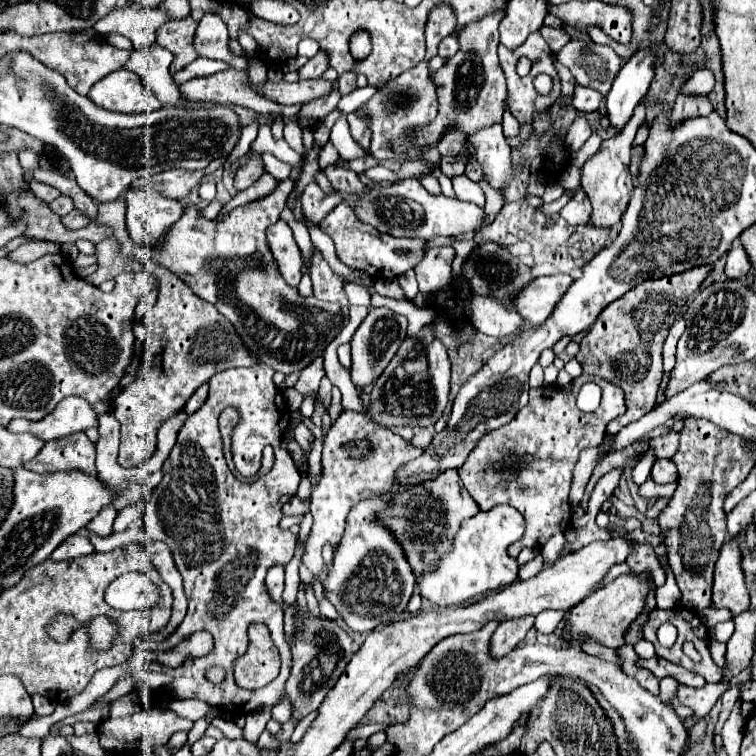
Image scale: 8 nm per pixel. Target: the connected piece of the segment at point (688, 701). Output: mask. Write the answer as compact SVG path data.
M717 683L717 685L705 685L701 689L691 689L691 687L679 687L677 697L681 699L681 703L685 703L687 707L691 707L695 711L695 715L691 719L685 719L685 725L693 725L697 723L701 717L705 717L711 707L715 705L715 701L725 693L725 685Z

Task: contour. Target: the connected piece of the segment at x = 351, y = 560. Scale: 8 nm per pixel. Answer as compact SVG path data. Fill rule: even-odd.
M397 489L381 495L371 495L357 503L347 517L345 531L333 553L333 565L327 579L321 581L323 595L333 603L339 617L353 631L373 631L393 619L397 619L415 589L415 575L401 551L401 543L393 539L393 533L379 523L379 513L385 511L391 499L399 495Z

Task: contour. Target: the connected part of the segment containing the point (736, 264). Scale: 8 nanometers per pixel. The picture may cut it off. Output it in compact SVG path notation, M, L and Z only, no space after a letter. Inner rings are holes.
M739 241L733 243L729 255L727 255L727 263L725 263L725 275L729 279L743 279L747 277L751 269L751 263L749 263L749 257L745 255L745 249L741 247Z

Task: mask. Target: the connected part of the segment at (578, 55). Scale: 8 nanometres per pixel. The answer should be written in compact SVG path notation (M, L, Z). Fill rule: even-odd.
M573 39L555 55L555 59L571 71L579 85L591 87L603 95L597 111L599 117L607 117L605 95L621 69L621 57L607 45L593 43L591 39Z

